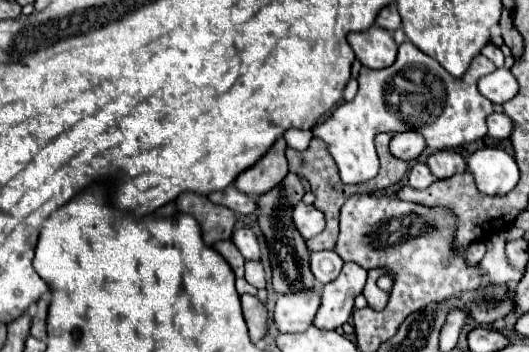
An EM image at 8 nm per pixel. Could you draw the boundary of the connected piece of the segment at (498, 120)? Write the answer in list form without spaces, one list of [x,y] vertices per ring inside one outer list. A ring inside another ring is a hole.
[[[492,113],[486,117],[488,135],[494,139],[506,139],[512,131],[512,121],[504,113]]]

